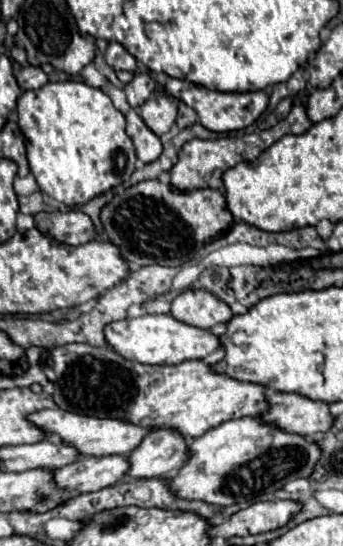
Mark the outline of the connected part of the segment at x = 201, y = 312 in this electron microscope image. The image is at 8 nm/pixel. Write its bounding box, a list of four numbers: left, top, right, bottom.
[171,289,233,329]

